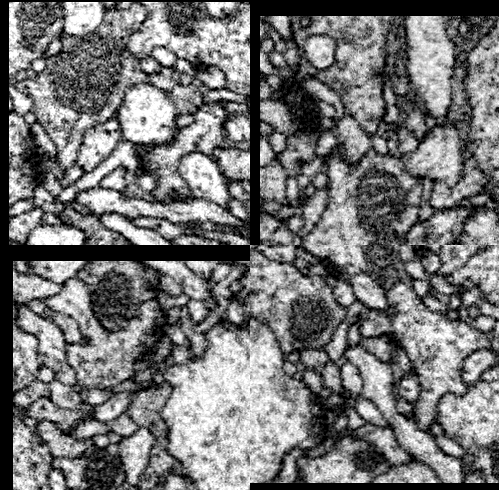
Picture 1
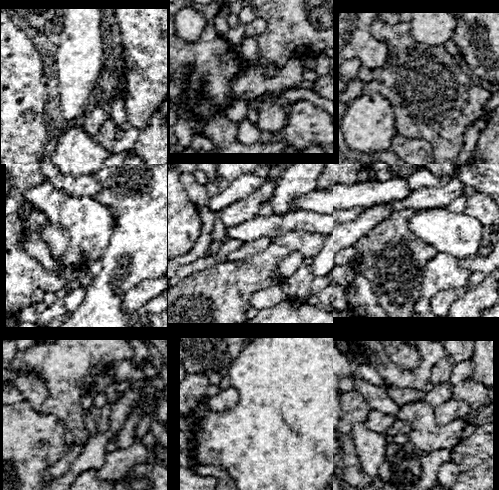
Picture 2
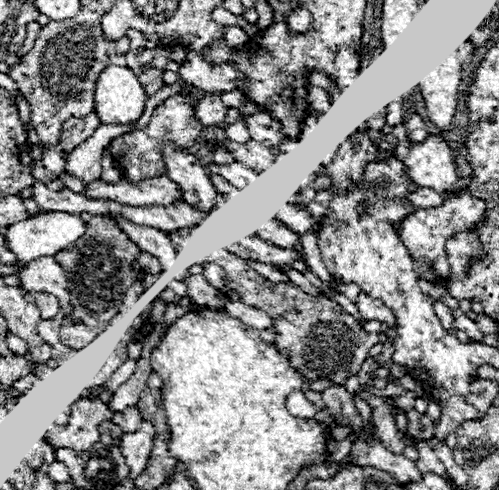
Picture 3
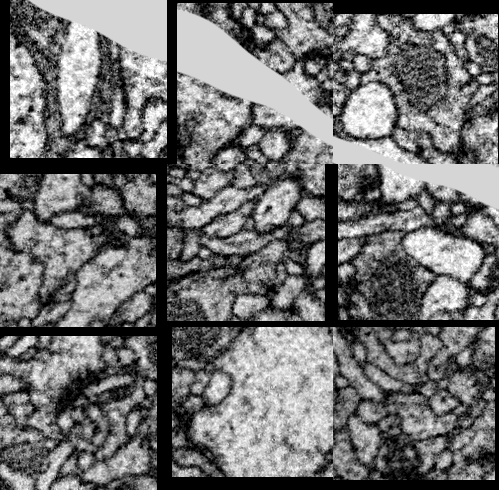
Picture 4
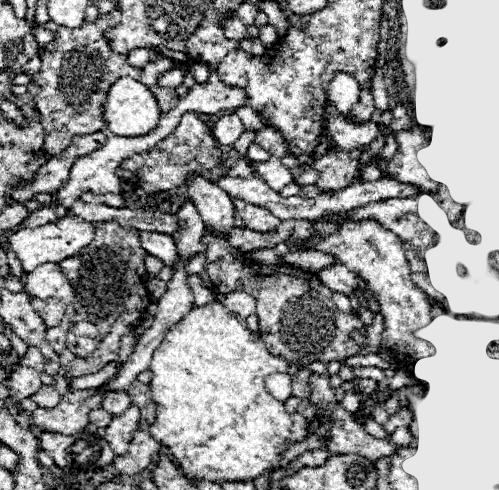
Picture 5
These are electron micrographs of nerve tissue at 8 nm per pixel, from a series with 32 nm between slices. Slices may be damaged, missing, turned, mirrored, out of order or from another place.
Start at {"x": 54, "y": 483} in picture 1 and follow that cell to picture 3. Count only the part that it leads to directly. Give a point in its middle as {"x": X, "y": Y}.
{"x": 59, "y": 474}

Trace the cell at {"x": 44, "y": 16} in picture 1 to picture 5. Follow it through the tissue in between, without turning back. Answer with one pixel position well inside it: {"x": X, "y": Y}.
{"x": 16, "y": 44}

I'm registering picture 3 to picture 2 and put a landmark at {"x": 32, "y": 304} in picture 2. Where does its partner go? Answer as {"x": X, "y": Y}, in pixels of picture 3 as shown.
{"x": 483, "y": 315}

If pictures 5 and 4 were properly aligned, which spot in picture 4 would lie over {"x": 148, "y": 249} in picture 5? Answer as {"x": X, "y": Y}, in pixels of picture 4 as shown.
{"x": 349, "y": 255}

